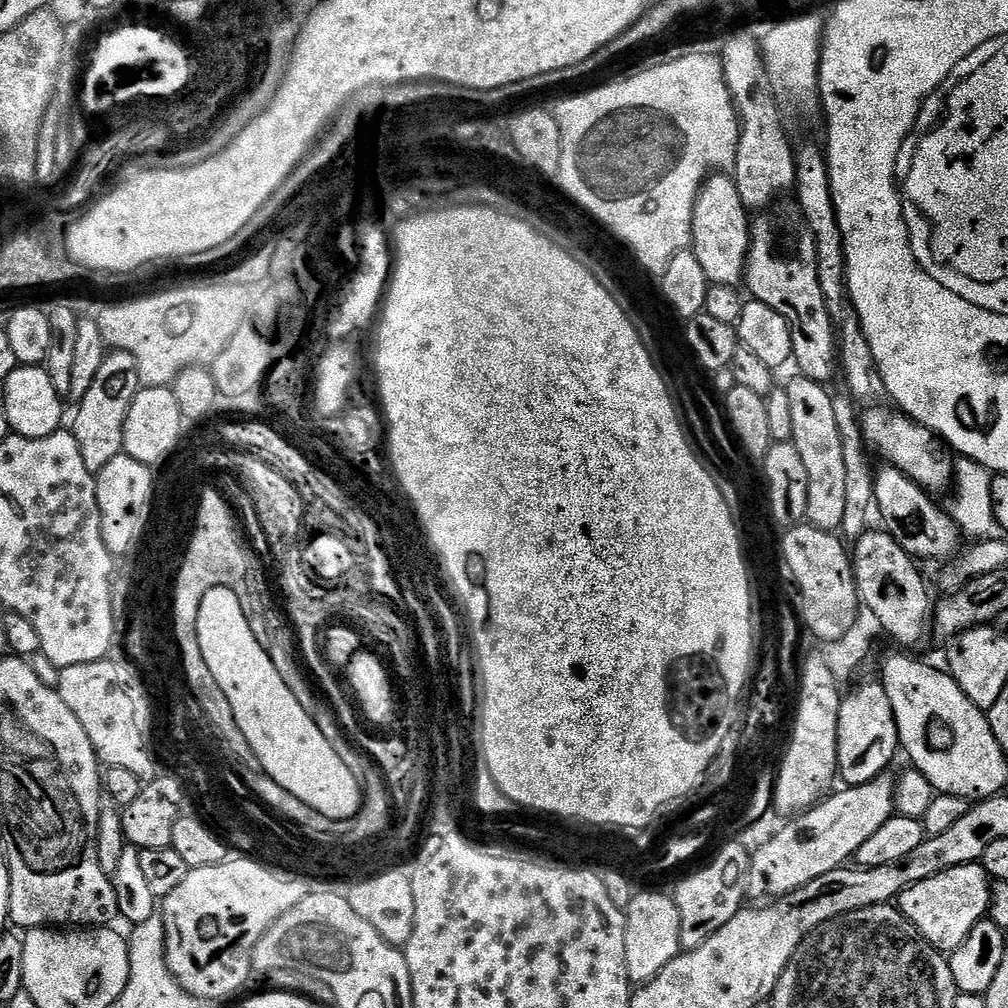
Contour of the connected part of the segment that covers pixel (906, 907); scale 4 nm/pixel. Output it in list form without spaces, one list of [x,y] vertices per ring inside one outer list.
[[[977,862],[966,866],[954,866],[950,870],[942,870],[934,874],[934,878],[926,878],[926,882],[918,882],[910,886],[898,897],[898,907],[908,921],[938,951],[950,954],[962,942],[966,942],[966,934],[978,926],[978,922],[988,915],[992,880],[986,874],[984,865]]]

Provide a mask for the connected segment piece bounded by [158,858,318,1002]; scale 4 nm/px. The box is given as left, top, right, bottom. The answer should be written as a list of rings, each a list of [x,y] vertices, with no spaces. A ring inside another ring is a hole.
[[[247,858],[191,869],[181,884],[163,897],[158,912],[164,924],[164,961],[170,974],[200,1002],[234,995],[248,975],[253,975],[252,948],[258,938],[317,888],[317,881],[306,876],[289,878]]]

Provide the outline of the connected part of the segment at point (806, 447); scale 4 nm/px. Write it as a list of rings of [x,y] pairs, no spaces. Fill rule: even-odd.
[[[797,375],[796,380],[787,381],[790,394],[790,415],[794,421],[791,443],[796,445],[798,455],[806,466],[808,479],[808,497],[806,498],[806,520],[818,530],[836,532],[842,526],[842,517],[846,514],[846,458],[842,458],[842,446],[838,438],[838,422],[834,422],[832,396],[823,383],[809,380],[807,376]]]

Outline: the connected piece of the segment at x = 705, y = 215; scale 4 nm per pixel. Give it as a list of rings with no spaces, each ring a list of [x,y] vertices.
[[[713,174],[700,187],[692,215],[691,251],[695,252],[702,270],[706,270],[709,285],[739,285],[744,279],[744,267],[748,261],[750,212],[745,208],[736,189],[736,182],[728,174]]]

